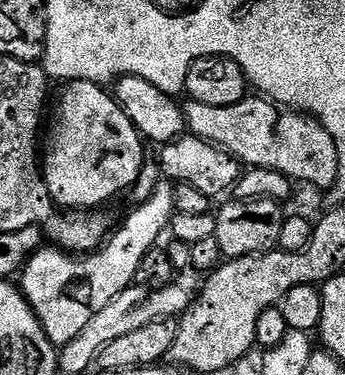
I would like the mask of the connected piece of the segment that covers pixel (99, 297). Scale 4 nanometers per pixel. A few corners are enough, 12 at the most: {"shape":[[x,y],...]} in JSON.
{"shape":[[156,189],[86,256],[40,248],[21,288],[57,348],[138,279],[177,213]]}

